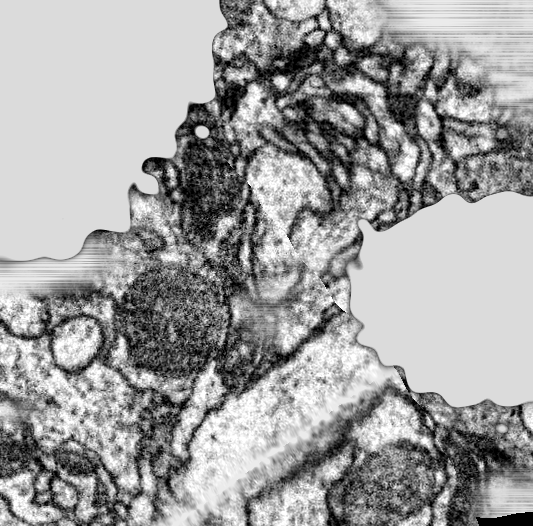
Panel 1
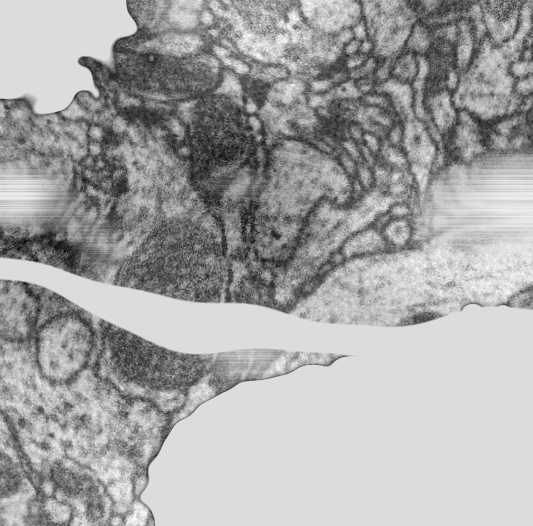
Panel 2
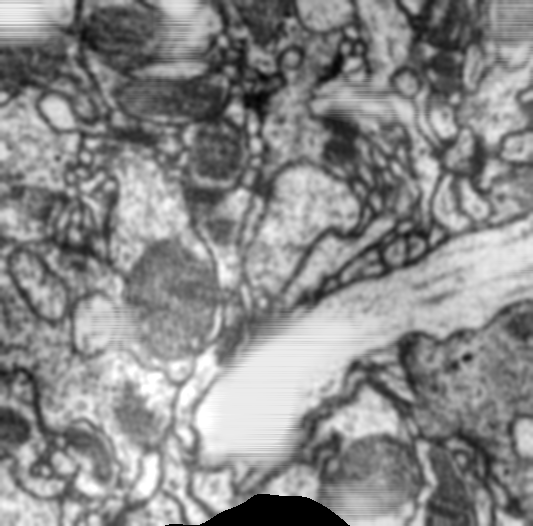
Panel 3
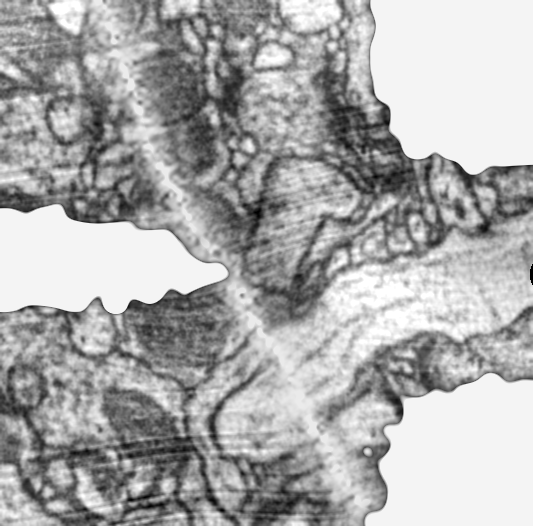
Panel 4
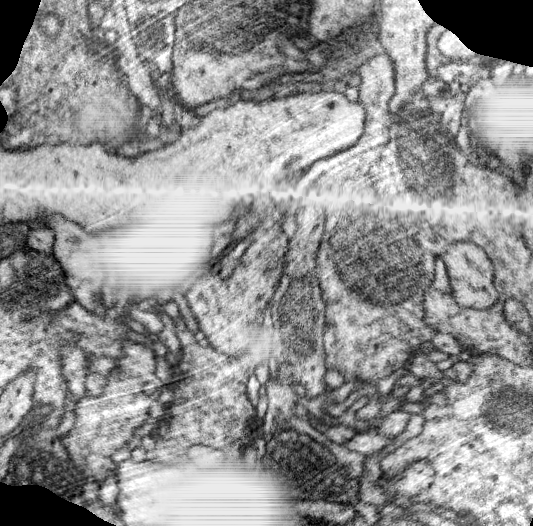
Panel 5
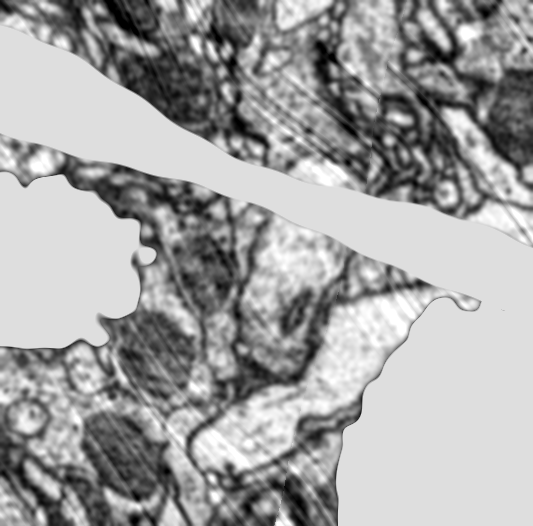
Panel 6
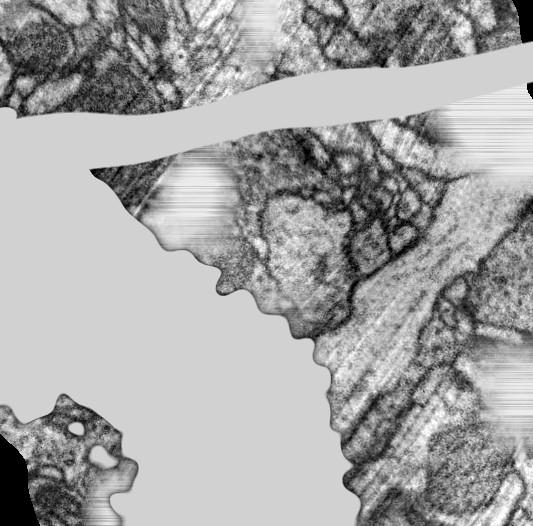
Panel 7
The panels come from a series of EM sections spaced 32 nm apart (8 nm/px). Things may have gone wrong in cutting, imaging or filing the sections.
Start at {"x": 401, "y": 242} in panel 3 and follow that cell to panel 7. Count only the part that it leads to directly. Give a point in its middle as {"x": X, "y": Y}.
{"x": 401, "y": 238}

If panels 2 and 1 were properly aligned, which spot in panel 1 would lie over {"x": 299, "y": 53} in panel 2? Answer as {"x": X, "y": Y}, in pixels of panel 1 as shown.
{"x": 264, "y": 46}

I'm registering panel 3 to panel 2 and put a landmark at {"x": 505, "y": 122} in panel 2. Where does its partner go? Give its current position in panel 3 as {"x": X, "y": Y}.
{"x": 509, "y": 138}

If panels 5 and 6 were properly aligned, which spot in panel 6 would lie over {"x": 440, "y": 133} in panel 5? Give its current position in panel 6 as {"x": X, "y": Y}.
{"x": 118, "y": 478}

